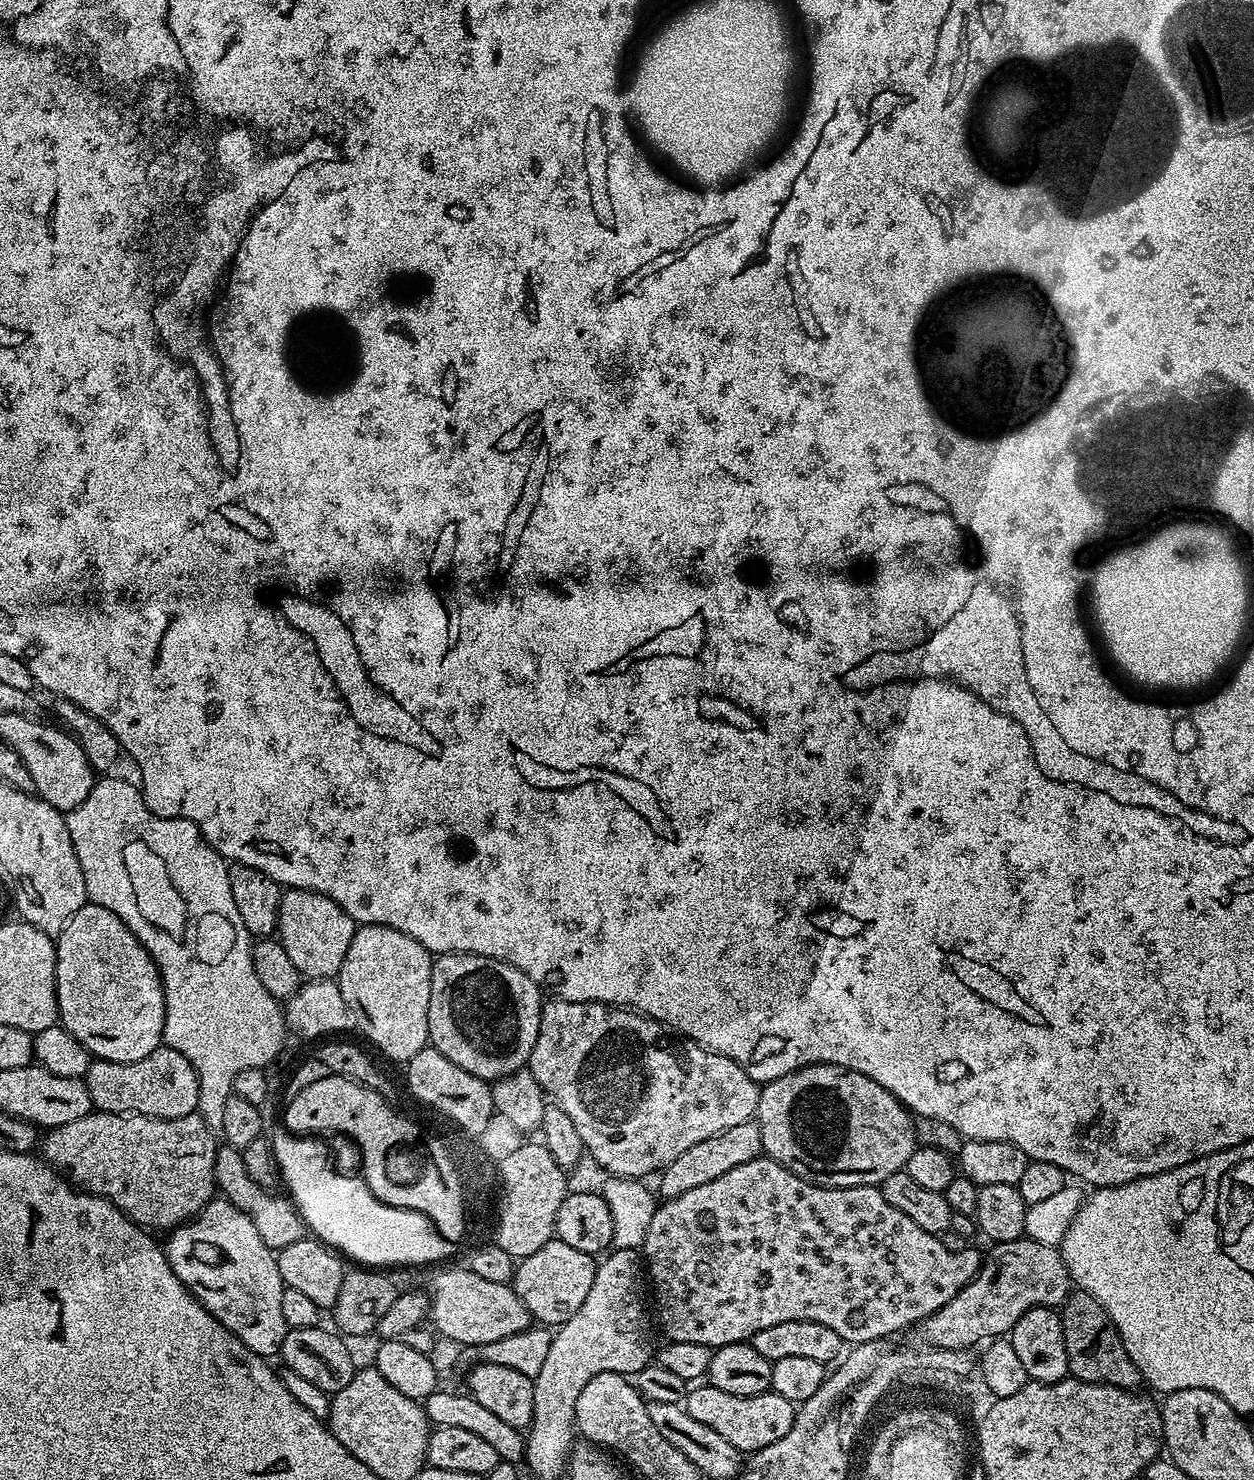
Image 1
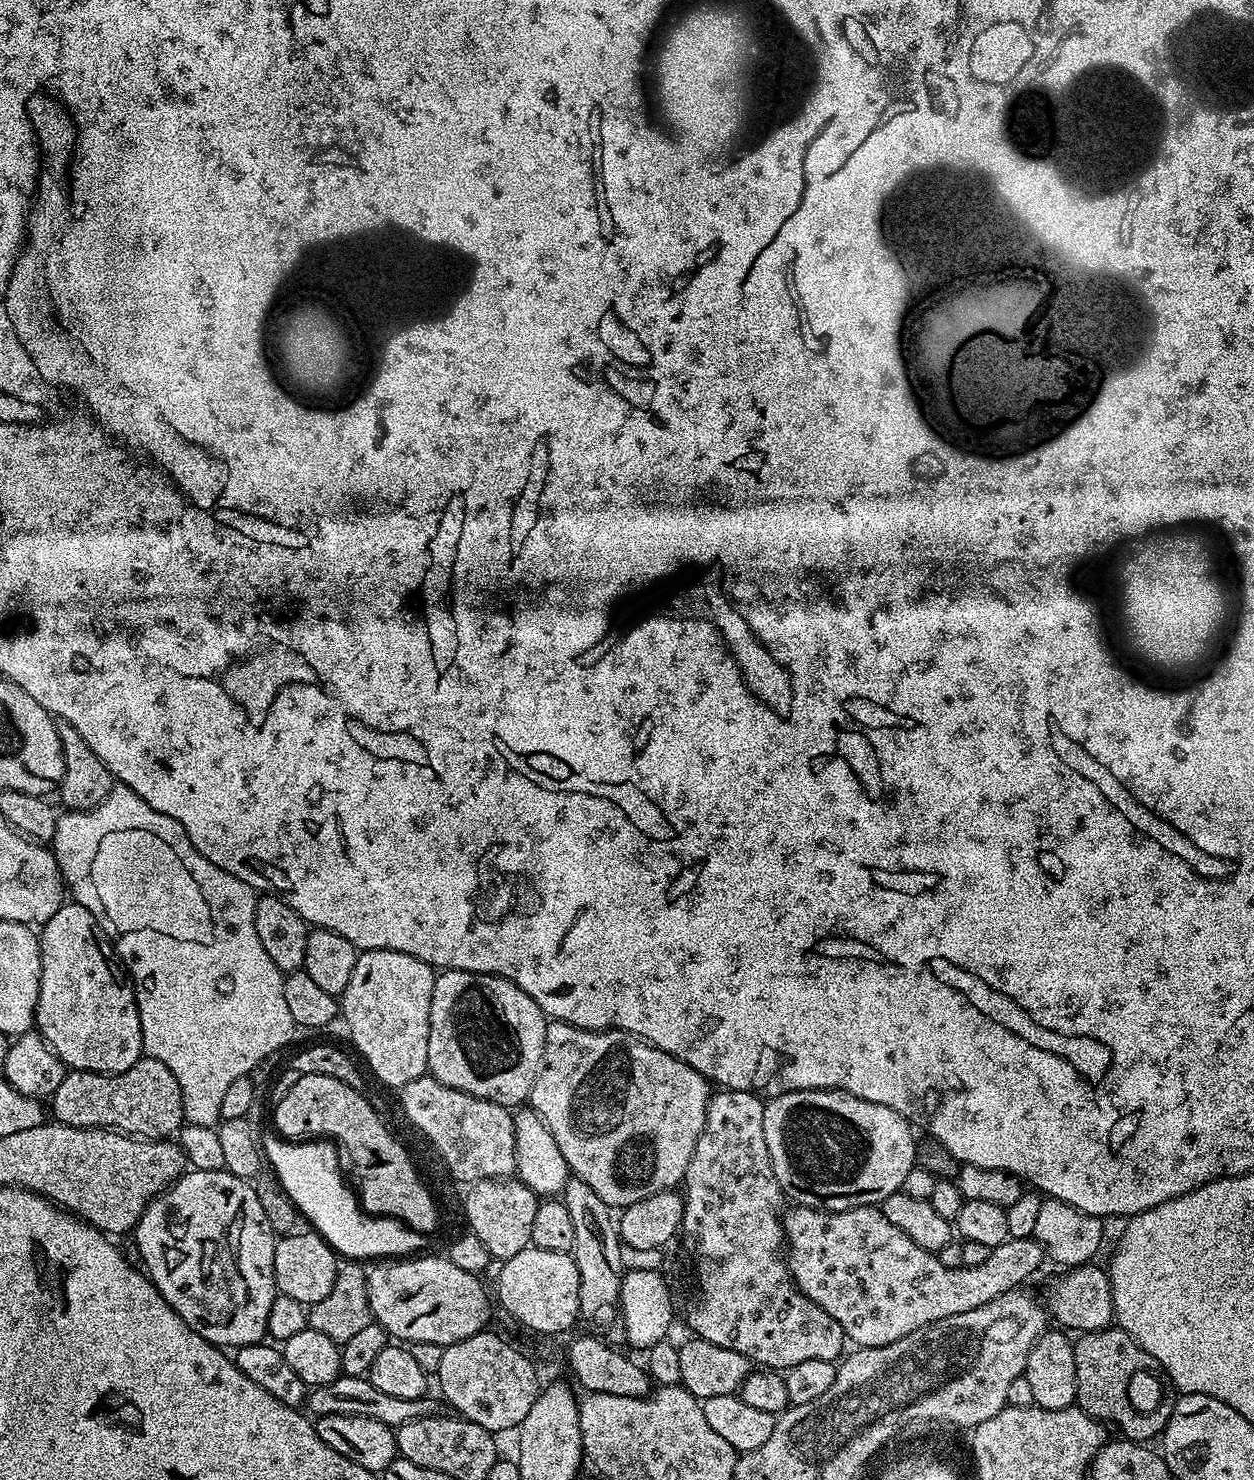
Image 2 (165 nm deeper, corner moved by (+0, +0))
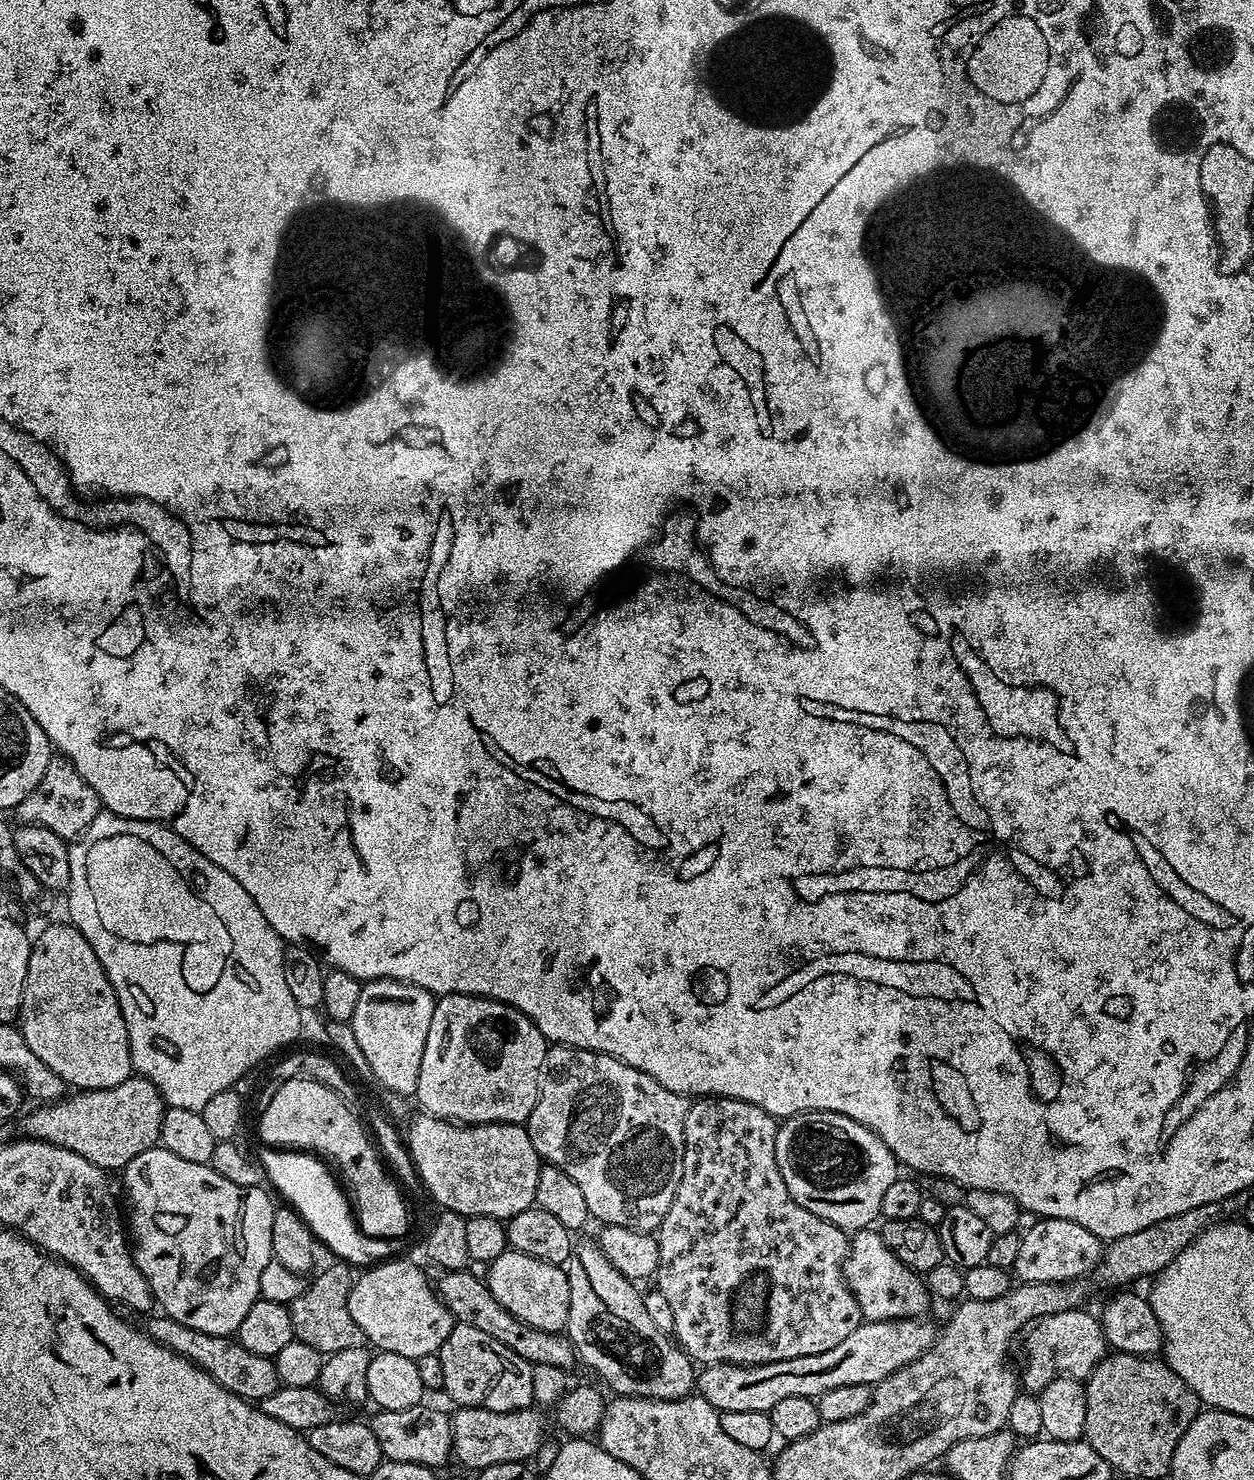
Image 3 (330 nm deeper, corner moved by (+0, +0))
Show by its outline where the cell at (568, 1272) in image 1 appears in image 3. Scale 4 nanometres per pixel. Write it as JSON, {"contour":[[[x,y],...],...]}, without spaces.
{"contour":[[[506,1250],[487,1265],[486,1272],[488,1289],[498,1302],[502,1302],[502,1306],[506,1306],[506,1310],[510,1310],[510,1314],[514,1314],[514,1318],[547,1332],[560,1332],[567,1325],[570,1282],[567,1271],[561,1265],[530,1258],[530,1254]]]}

